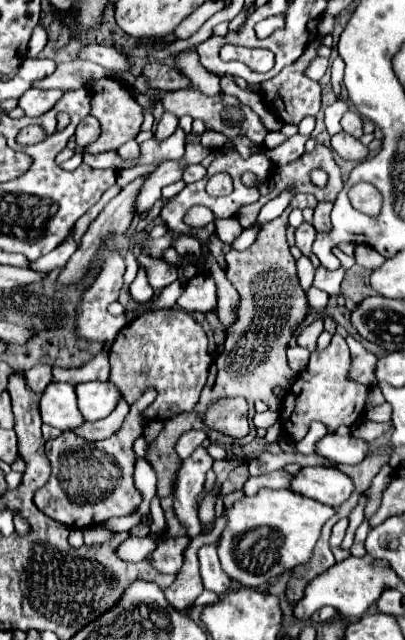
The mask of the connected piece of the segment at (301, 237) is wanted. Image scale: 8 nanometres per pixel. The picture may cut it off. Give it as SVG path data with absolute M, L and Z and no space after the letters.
M302 223L298 229L296 229L296 245L298 245L298 249L304 253L304 255L310 255L312 253L312 243L314 243L314 235L316 235L316 231L312 229L312 225L310 223Z

